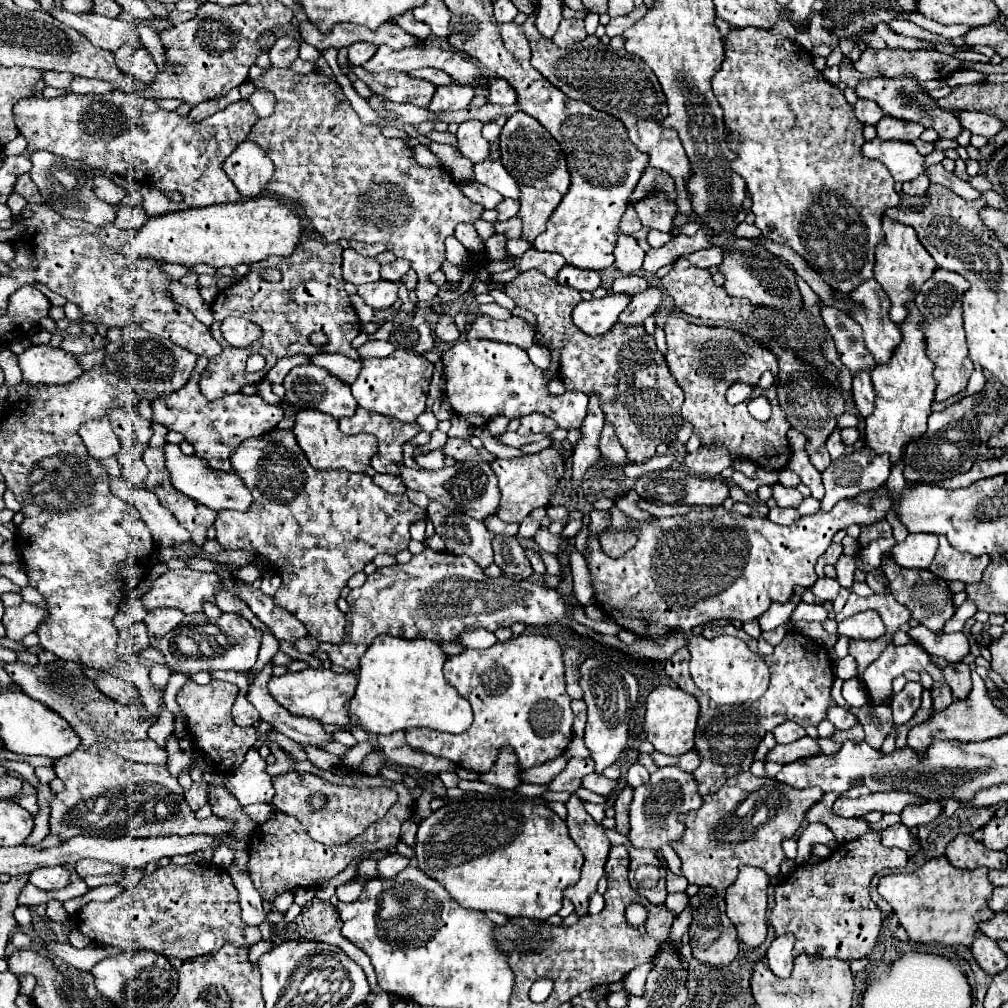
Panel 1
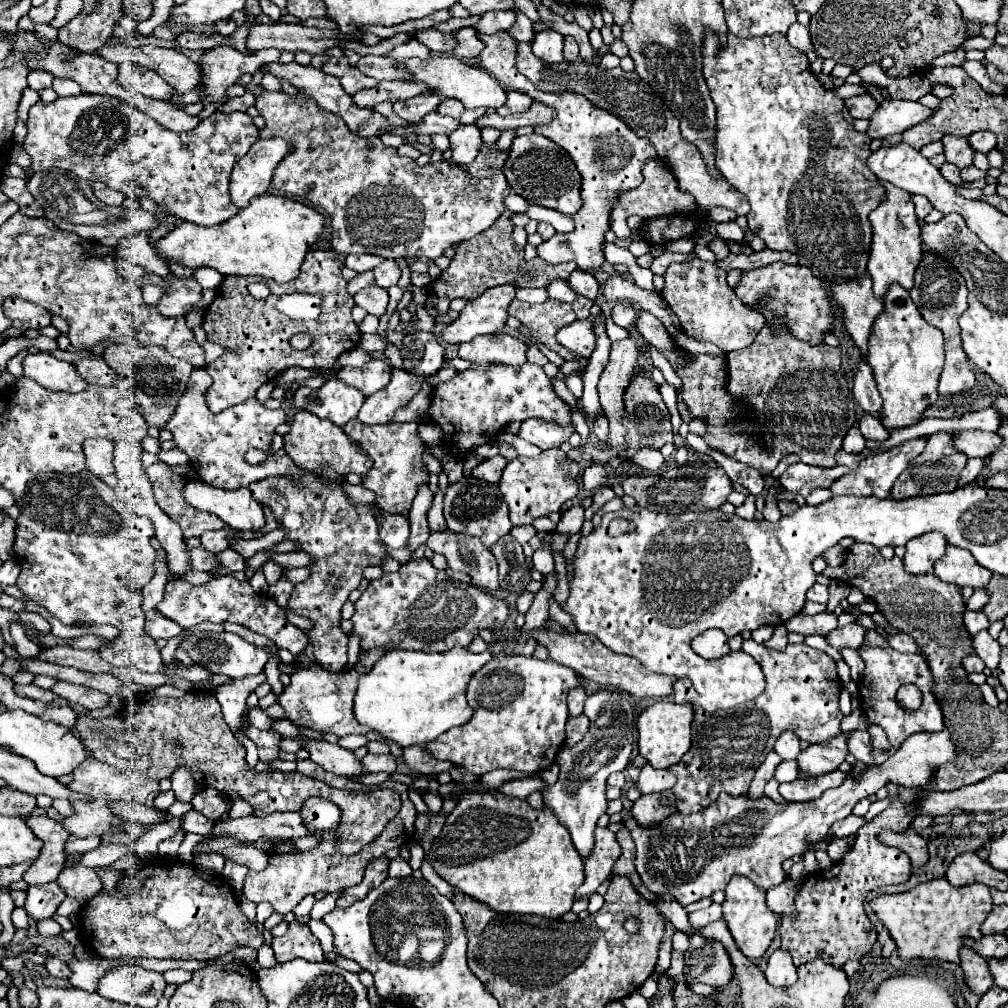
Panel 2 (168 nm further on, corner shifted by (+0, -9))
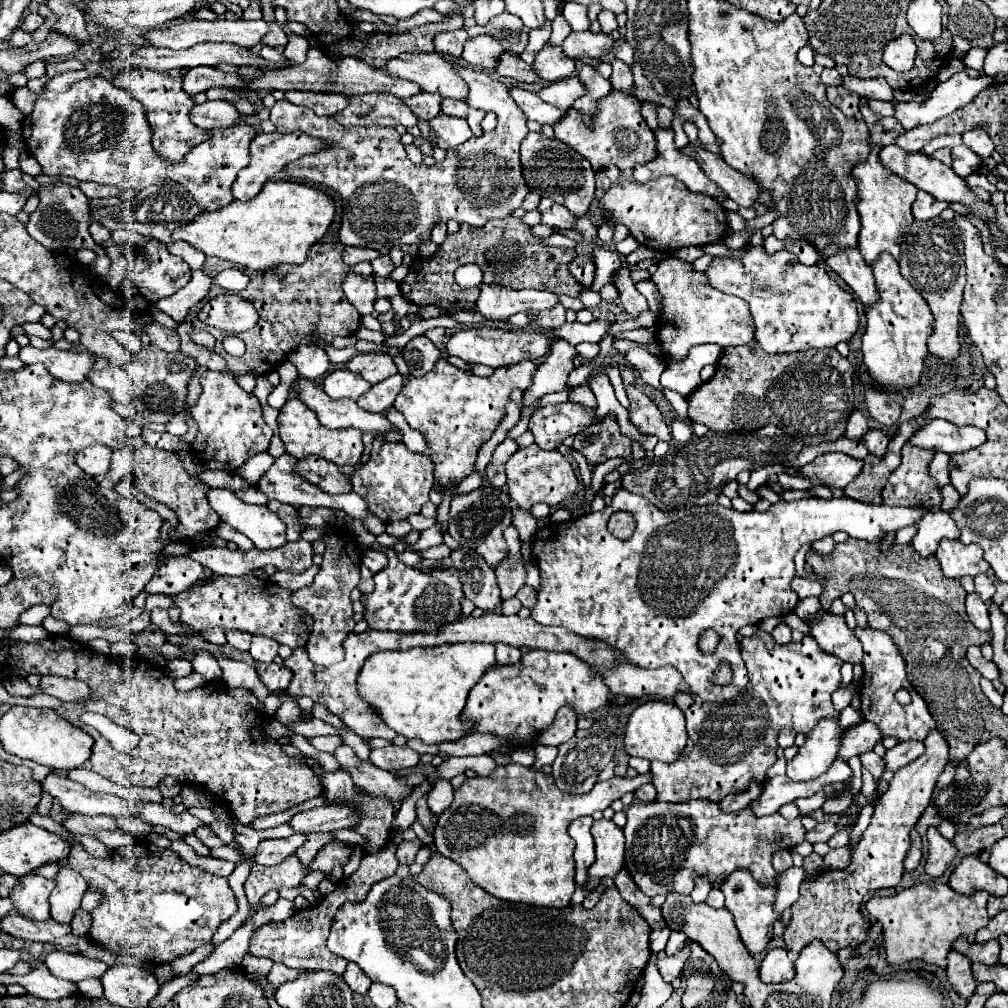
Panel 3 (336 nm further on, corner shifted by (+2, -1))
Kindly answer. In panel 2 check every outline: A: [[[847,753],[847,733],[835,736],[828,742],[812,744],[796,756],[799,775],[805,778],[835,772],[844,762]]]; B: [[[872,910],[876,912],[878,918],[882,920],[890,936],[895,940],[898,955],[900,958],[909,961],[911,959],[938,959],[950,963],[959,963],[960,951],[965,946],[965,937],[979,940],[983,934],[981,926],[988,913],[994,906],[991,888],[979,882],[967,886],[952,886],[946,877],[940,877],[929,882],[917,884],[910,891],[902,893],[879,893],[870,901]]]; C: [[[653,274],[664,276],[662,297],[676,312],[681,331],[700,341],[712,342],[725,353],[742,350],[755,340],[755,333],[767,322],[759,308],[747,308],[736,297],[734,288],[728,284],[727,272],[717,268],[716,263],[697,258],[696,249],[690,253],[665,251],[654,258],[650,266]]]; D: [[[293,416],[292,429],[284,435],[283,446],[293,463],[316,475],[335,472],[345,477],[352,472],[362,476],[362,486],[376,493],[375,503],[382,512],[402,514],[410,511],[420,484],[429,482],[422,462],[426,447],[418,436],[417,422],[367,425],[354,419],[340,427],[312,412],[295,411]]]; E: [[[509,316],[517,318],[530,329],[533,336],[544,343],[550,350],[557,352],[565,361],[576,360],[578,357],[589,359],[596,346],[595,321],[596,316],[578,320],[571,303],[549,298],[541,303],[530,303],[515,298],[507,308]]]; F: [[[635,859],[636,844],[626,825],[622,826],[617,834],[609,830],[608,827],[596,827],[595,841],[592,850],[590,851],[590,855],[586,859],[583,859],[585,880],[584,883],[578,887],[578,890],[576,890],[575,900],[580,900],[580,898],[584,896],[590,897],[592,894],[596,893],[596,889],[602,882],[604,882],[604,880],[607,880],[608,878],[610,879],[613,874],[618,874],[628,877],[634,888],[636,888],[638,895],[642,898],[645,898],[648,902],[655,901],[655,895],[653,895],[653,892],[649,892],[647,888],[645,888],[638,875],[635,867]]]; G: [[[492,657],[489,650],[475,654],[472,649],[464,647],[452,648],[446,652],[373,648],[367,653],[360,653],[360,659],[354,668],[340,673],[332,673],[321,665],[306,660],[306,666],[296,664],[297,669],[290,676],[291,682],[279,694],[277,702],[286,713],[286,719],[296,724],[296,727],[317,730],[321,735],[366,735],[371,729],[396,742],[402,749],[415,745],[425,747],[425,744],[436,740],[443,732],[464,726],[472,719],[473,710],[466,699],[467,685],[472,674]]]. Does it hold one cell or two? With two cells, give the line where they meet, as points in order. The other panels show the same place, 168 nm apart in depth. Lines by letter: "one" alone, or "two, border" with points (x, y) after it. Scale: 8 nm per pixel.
A: one
B: one
C: two, border (696, 258), (673, 262), (663, 275)
D: two, border (343, 427), (342, 430), (371, 457), (372, 465), (363, 477)
E: two, border (576, 319), (565, 325), (556, 334), (556, 339), (577, 357)
F: two, border (616, 834), (615, 838), (619, 844), (620, 853), (613, 863), (613, 873)
G: two, border (387, 651), (359, 678), (352, 701), (353, 716), (369, 729)

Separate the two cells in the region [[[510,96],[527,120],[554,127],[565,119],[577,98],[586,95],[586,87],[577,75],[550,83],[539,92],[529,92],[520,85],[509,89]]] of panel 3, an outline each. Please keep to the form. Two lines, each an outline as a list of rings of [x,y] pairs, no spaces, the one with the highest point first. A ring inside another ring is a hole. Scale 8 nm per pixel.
[[[577,75],[550,83],[537,92],[538,97],[564,111],[568,111],[577,98],[586,95],[586,87]]]
[[[520,85],[509,89],[510,96],[522,113],[525,114],[527,120],[539,122],[541,125],[549,124],[554,127],[556,123],[561,123],[565,119],[567,111],[556,108],[553,104],[545,102],[538,97],[535,92],[529,92]]]

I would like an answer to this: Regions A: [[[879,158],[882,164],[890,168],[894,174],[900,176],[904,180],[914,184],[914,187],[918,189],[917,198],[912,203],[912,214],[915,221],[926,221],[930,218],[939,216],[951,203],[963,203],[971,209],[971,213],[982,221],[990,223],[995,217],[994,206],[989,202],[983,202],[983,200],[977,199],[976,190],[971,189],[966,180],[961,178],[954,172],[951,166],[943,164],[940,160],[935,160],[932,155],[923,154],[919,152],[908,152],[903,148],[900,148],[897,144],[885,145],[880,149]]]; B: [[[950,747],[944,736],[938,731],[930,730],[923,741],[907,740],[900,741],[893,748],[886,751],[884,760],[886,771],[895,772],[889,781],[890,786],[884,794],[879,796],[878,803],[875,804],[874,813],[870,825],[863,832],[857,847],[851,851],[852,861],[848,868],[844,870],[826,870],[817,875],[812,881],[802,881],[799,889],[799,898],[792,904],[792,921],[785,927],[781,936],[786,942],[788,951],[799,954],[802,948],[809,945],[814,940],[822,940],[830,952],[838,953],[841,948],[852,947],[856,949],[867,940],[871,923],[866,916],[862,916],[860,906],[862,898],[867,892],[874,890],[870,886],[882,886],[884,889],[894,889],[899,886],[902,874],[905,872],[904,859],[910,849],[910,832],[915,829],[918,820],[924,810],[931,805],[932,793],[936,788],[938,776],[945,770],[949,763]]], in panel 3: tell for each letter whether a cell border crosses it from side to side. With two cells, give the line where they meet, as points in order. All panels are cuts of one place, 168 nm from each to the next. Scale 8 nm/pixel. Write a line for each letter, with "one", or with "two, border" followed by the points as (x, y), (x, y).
A: two, border (918, 190), (927, 191), (938, 199), (947, 200), (950, 203)
B: two, border (923, 741), (924, 750), (921, 754), (895, 772)

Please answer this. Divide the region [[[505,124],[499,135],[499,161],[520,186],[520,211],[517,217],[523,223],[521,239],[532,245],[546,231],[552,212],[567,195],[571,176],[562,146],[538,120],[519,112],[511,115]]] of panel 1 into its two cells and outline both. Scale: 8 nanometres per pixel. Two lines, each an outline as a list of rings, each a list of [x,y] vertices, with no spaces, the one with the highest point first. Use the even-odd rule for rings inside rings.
[[[514,113],[505,124],[499,135],[499,161],[502,162],[506,172],[519,185],[524,184],[528,187],[535,187],[535,189],[554,189],[562,196],[567,195],[571,176],[566,155],[560,143],[538,120],[533,119],[527,113]]]
[[[524,184],[519,186],[521,197],[517,217],[523,223],[521,239],[532,245],[533,241],[546,231],[548,220],[556,206],[561,203],[563,196],[554,189],[535,189]]]

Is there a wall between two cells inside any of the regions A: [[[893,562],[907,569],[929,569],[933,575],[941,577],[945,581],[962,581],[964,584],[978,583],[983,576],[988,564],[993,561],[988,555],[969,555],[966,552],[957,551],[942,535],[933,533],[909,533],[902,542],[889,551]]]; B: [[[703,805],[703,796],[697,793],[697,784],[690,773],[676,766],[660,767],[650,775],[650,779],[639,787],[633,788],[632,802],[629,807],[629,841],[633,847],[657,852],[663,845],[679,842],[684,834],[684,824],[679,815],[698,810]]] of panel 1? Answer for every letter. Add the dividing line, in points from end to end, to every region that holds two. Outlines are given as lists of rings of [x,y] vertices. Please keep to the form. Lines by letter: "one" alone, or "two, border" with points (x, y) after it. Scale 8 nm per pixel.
A: two, border (939, 536), (937, 549), (928, 568)
B: one

